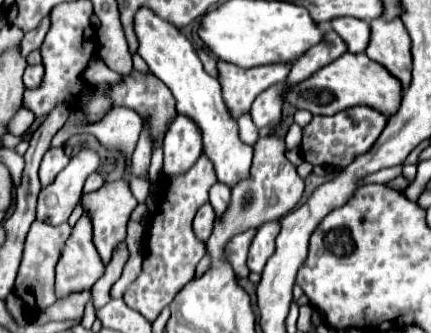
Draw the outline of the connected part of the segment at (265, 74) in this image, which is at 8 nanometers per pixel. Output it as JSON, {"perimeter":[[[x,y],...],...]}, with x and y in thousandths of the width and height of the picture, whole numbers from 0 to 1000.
{"perimeter":[[[506,183],[515,285],[524,297],[524,315],[534,321],[534,339],[543,339],[543,357],[580,333],[585,303],[626,255],[659,249],[673,219],[673,201],[677,189],[626,189],[589,207],[561,207]]]}

